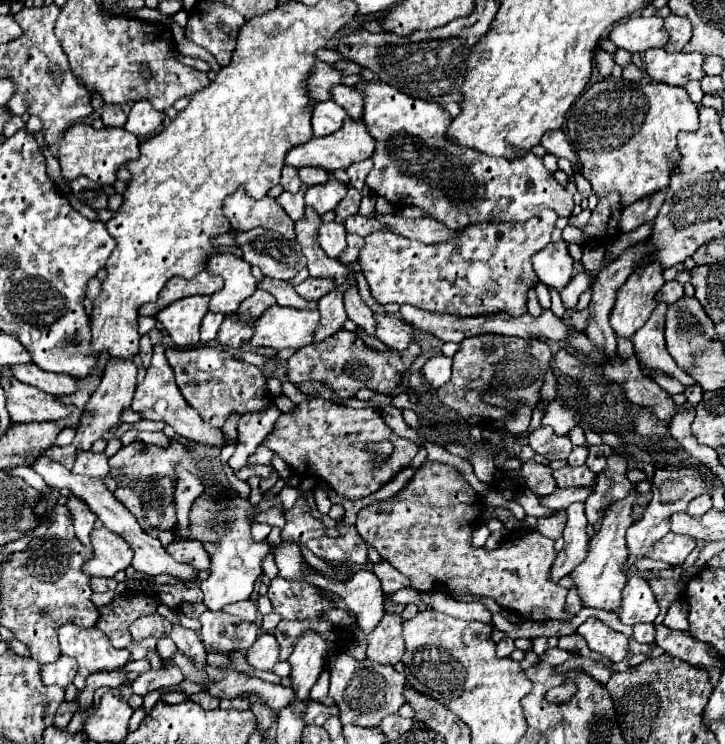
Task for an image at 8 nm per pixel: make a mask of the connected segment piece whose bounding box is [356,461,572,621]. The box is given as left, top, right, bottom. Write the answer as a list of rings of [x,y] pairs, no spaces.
[[[426,461],[398,495],[364,507],[358,513],[356,529],[360,537],[368,545],[372,545],[380,553],[380,557],[386,559],[394,569],[408,577],[412,589],[420,593],[442,591],[448,597],[470,593],[478,597],[490,597],[500,607],[518,611],[532,621],[570,621],[572,615],[564,611],[568,591],[564,591],[562,587],[558,587],[558,583],[552,583],[550,579],[550,567],[556,557],[554,541],[540,535],[536,529],[520,527],[516,531],[510,531],[502,545],[492,551],[486,547],[474,547],[471,541],[472,531],[475,530],[474,523],[479,522],[481,514],[480,505],[476,501],[476,491],[454,467]]]

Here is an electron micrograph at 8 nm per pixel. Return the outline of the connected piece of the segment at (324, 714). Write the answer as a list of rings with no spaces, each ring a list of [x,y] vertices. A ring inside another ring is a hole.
[[[308,701],[308,705],[306,705],[306,715],[304,715],[304,723],[306,725],[322,725],[328,717],[338,717],[340,713],[338,713],[338,707],[336,705],[332,705],[332,707],[326,707],[326,705],[322,705],[322,703],[312,703],[312,701]]]

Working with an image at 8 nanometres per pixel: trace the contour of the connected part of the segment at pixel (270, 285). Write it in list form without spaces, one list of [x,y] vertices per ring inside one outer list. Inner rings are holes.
[[[262,277],[262,279],[256,283],[256,287],[262,289],[262,291],[268,291],[270,295],[274,295],[274,297],[276,297],[276,303],[282,305],[282,307],[294,307],[294,309],[310,307],[310,309],[316,309],[316,303],[308,303],[308,301],[300,299],[300,295],[296,295],[296,291],[294,291],[294,287],[292,287],[290,283]]]

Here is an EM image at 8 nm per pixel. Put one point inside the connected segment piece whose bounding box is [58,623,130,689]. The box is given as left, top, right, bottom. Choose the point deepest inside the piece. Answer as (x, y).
(90, 647)

